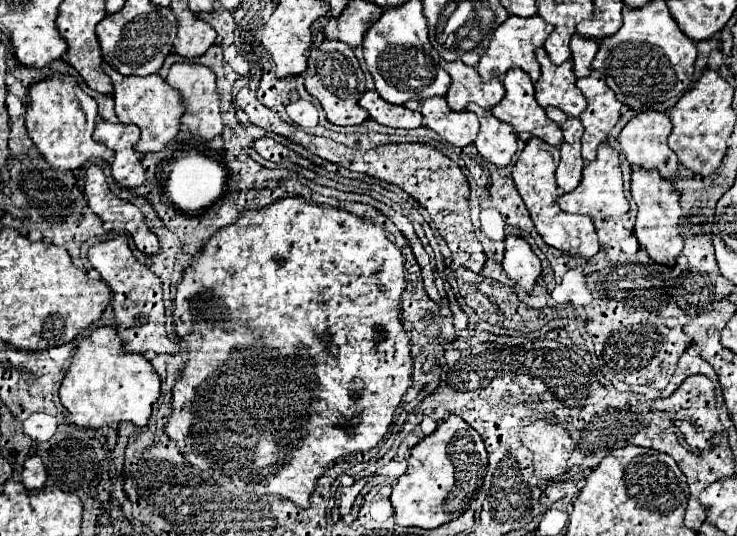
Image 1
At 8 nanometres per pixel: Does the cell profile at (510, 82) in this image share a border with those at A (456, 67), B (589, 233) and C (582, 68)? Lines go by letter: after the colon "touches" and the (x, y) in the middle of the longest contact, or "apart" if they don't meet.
A: touches (503, 96)
B: touches (546, 141)
C: apart

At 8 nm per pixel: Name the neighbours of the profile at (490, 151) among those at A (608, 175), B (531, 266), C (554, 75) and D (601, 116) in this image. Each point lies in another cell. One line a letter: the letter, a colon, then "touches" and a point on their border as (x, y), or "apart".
A: apart
B: apart
C: apart
D: apart

